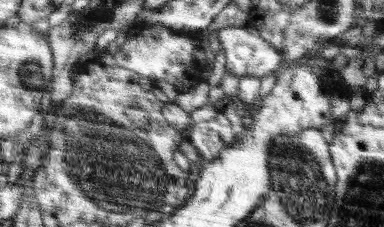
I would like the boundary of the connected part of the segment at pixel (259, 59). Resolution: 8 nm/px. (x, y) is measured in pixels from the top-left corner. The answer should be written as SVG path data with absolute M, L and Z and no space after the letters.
M222 28L218 32L218 39L221 49L226 57L226 71L236 78L244 76L263 76L276 73L286 65L280 54L268 41L265 41L258 34L251 34L246 28Z

